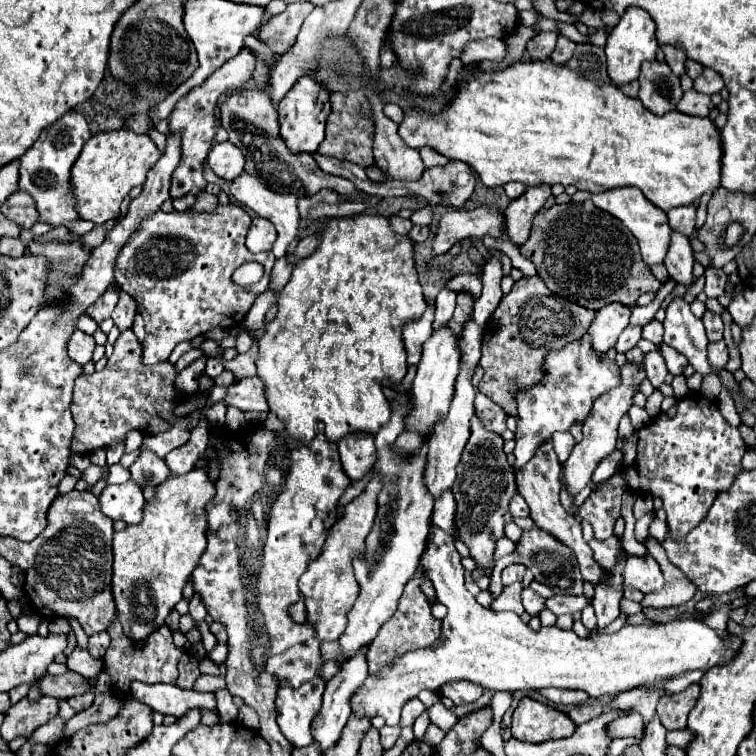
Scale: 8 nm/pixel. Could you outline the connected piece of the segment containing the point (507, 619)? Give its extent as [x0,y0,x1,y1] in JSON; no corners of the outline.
[352,527,744,725]

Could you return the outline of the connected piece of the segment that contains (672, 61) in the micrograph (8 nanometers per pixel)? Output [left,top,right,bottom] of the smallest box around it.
[662,45,686,77]

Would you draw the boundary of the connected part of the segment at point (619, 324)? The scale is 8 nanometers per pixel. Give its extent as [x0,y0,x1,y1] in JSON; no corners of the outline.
[588,303,630,355]

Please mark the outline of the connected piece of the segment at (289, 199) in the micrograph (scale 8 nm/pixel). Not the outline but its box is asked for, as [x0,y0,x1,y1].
[230,173,298,257]

